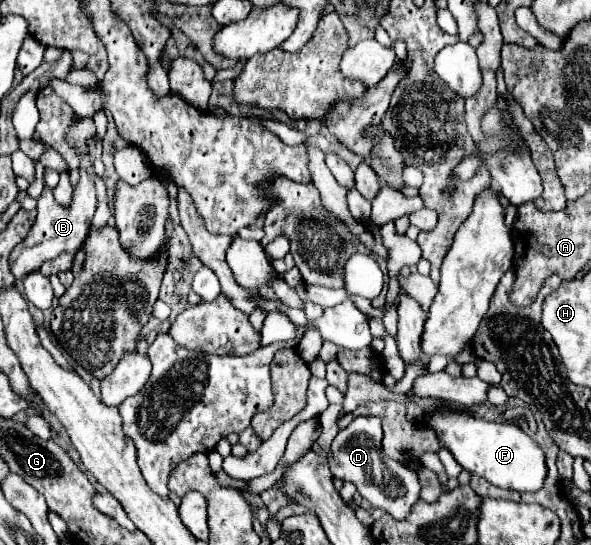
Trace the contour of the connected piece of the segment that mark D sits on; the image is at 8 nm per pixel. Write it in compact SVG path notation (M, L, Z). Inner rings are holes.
M371 416L355 418L345 430L339 430L339 434L335 436L329 450L329 466L335 478L343 482L353 482L357 486L357 492L375 508L381 508L389 512L393 518L403 520L409 514L411 506L419 500L421 484L415 472L385 456L381 448L381 438L381 420Z

